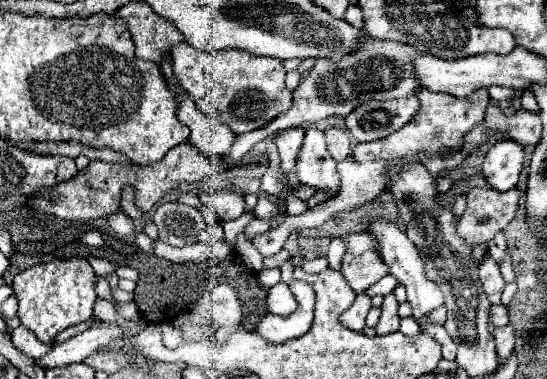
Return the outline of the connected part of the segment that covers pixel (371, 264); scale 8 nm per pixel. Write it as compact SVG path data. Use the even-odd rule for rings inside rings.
M368 233L346 237L346 253L342 257L342 275L354 293L362 293L372 283L388 275L388 265L380 257L378 241Z

